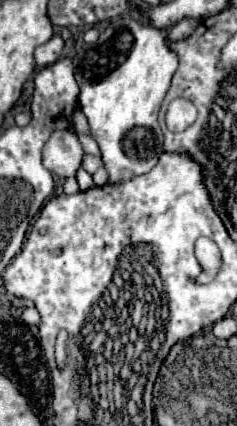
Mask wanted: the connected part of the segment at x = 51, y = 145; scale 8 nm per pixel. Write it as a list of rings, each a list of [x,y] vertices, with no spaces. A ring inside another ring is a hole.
[[[54,130],[42,150],[42,164],[56,176],[64,178],[64,192],[76,192],[76,170],[82,164],[84,150],[74,134],[68,130]]]

